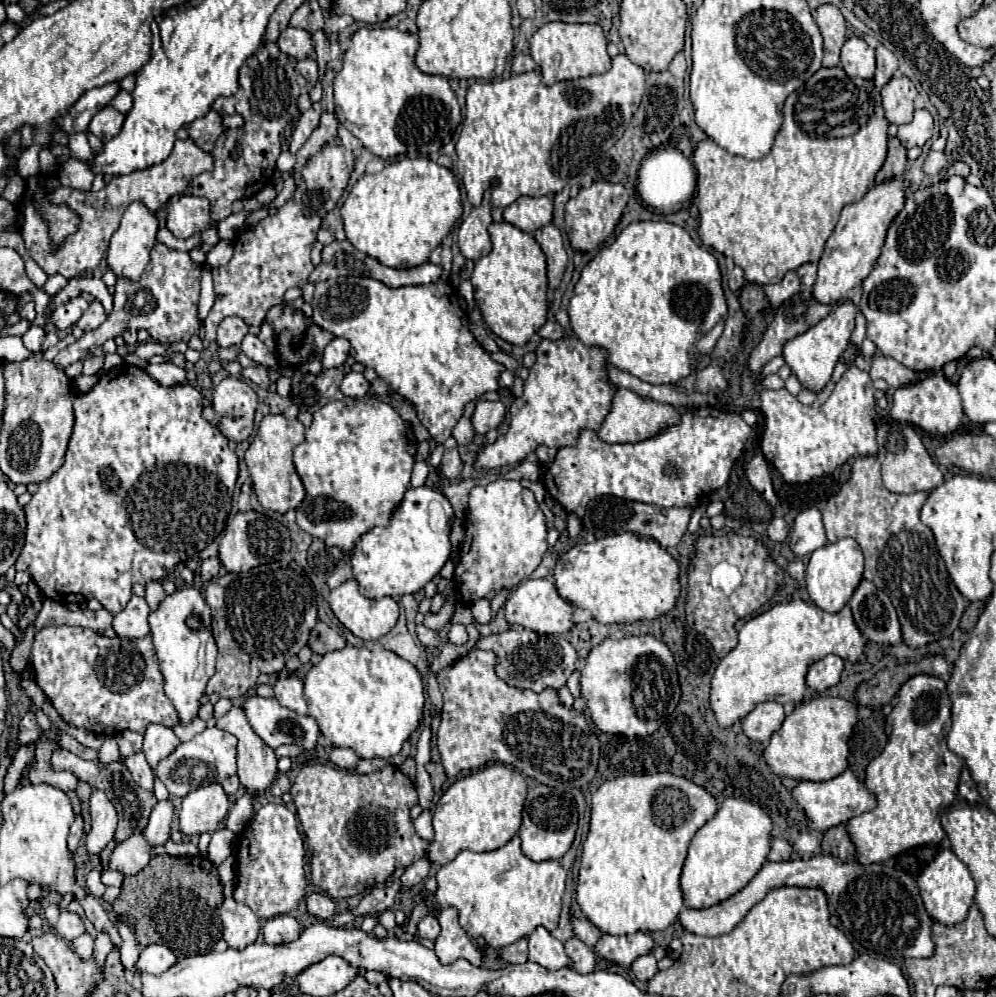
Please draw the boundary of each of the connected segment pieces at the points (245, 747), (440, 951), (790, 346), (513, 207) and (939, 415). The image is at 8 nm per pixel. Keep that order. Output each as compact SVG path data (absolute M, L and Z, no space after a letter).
M233 707L225 717L221 717L217 721L217 727L223 729L223 731L233 733L239 739L239 743L237 743L237 765L239 765L237 775L239 775L241 787L245 791L253 793L255 797L263 795L271 787L273 779L277 777L277 757L275 757L275 751L255 735L255 731L249 727L249 723L247 723L245 713L243 713L241 707Z
M455 907L437 909L437 915L441 925L441 935L435 939L435 953L439 961L449 965L463 957L473 965L481 965L479 949L457 921L457 909Z
M847 299L841 305L833 307L831 313L823 321L819 321L815 327L811 327L807 333L791 339L785 345L783 357L785 357L787 365L791 367L791 371L799 377L799 381L803 383L805 389L819 393L825 387L825 383L831 379L835 363L839 361L841 353L849 345L849 337L855 329L855 315L857 315L857 307L853 305L853 301Z
M519 197L515 203L505 207L503 217L507 223L519 227L525 233L549 225L553 219L553 199L549 197Z
M929 375L927 379L917 381L915 385L907 387L907 389L897 389L893 395L893 403L891 403L889 413L895 421L915 425L929 435L949 435L961 425L961 419L963 419L959 391L943 375Z

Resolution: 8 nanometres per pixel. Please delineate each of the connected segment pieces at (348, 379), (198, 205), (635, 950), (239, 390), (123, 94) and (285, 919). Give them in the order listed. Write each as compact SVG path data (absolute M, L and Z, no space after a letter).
M347 373L345 375L345 379L343 379L343 383L341 383L341 391L343 391L343 395L347 395L347 397L363 397L363 395L367 395L369 393L369 389L371 389L371 385L369 385L369 381L361 375L361 373Z
M195 195L179 197L167 205L167 213L167 229L179 239L189 239L195 233L201 233L211 221L209 201Z
M633 933L633 935L601 935L599 945L595 945L595 953L611 961L619 967L631 967L631 963L651 953L653 939L647 933Z
M225 377L213 389L211 407L215 411L213 425L229 441L245 441L253 433L253 415L257 409L257 393L237 377Z
M119 91L119 95L111 101L111 107L115 107L117 111L121 111L123 115L131 109L131 105L133 105L133 97L127 91Z
M277 915L265 921L263 925L263 935L265 935L265 943L267 945L281 945L287 941L295 941L295 937L299 937L301 929L297 919L289 917L289 915Z

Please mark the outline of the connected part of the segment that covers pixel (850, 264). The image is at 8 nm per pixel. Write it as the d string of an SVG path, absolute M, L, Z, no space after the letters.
M891 179L887 183L871 187L861 201L857 201L849 207L843 207L839 223L837 223L835 231L831 233L831 237L827 239L825 253L819 261L817 281L813 285L813 297L819 303L823 303L823 305L839 303L841 299L847 297L847 293L855 285L859 285L871 273L871 269L881 253L881 247L885 241L885 231L889 229L889 225L893 223L897 213L903 209L905 187L907 187L905 181Z

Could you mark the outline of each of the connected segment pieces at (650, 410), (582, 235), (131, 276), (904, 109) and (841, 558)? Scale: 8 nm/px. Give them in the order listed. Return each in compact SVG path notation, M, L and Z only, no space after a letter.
M617 389L615 397L613 397L611 413L603 421L597 435L605 443L639 443L639 441L659 435L663 429L667 429L667 425L679 425L679 409L677 407L643 399L629 389Z
M595 181L591 187L581 187L575 199L569 199L565 205L565 231L569 235L571 247L581 251L591 251L599 247L615 229L625 205L627 205L627 191L623 185Z
M131 203L121 219L119 229L113 233L109 249L107 249L107 267L123 279L129 281L139 281L145 267L149 265L149 251L155 245L155 235L157 235L157 217L143 205L143 203Z
M895 75L881 89L881 99L883 99L883 109L885 109L887 121L895 123L895 125L903 125L903 123L911 121L915 97L917 97L915 85L907 77Z
M845 537L837 543L827 543L813 551L809 565L807 565L807 591L813 603L829 613L837 613L845 607L845 603L851 599L851 593L857 589L859 581L863 579L863 553L855 539Z

